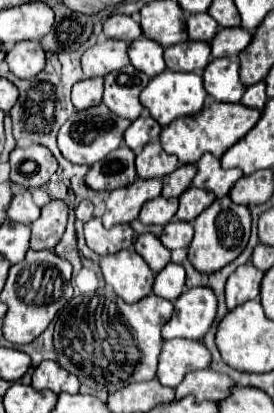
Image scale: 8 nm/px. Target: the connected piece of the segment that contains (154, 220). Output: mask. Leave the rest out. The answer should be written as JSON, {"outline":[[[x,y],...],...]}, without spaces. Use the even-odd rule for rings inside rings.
{"outline":[[[159,196],[159,200],[151,200],[143,206],[143,212],[139,214],[139,220],[149,226],[149,224],[159,224],[165,226],[173,220],[175,212],[177,212],[177,198],[163,198]]]}

